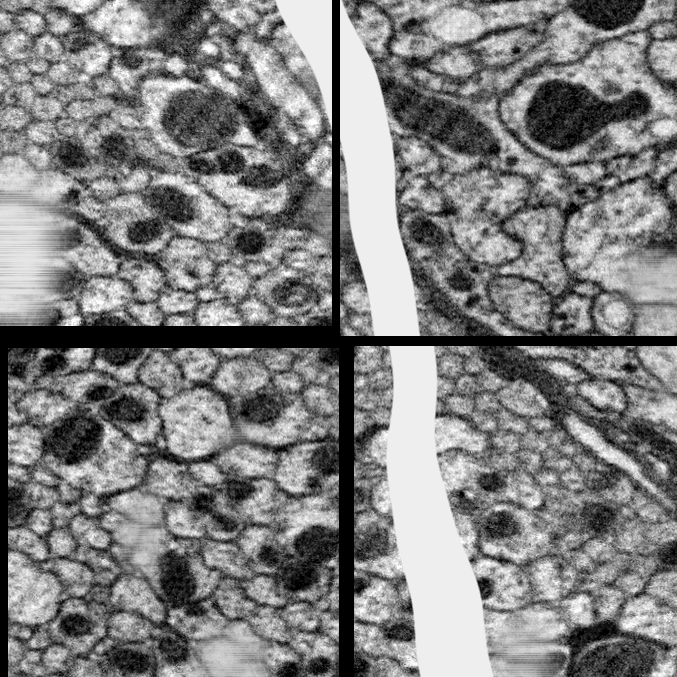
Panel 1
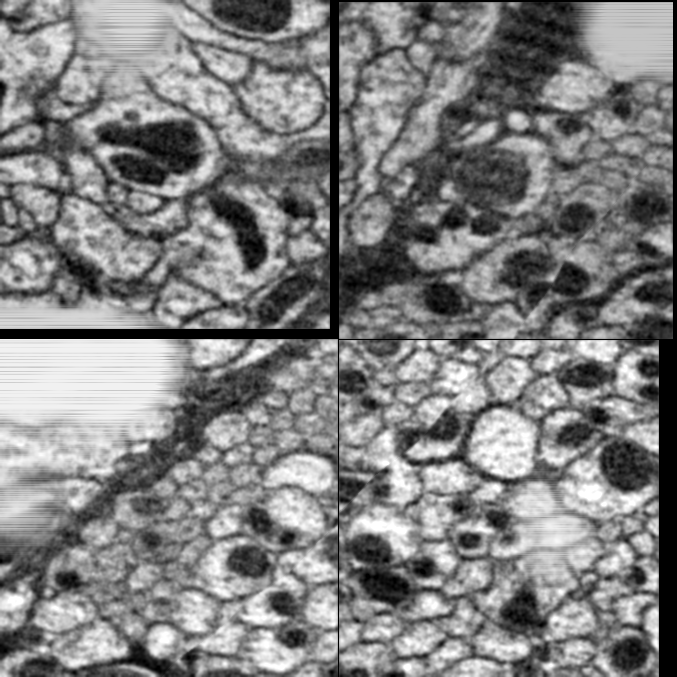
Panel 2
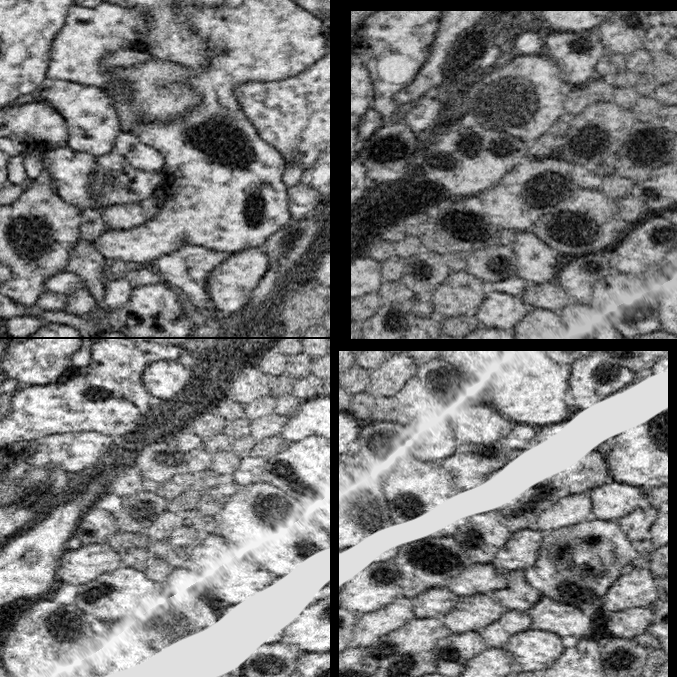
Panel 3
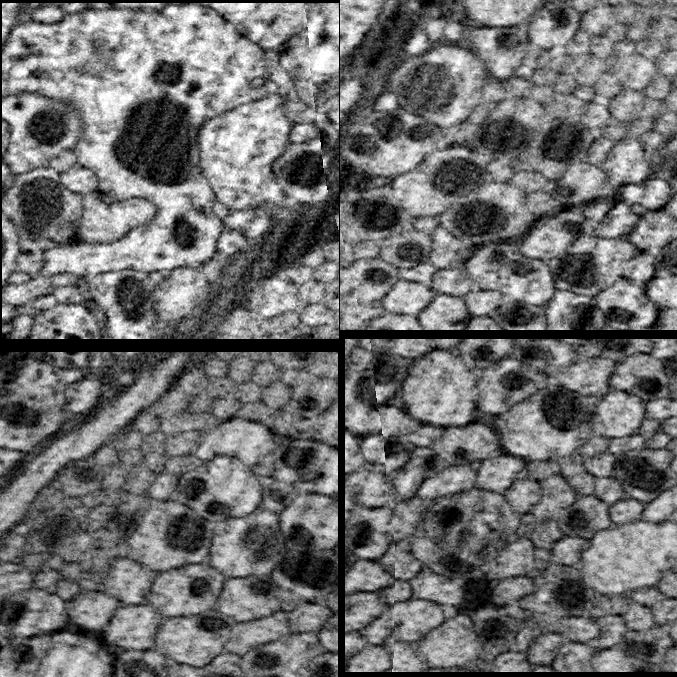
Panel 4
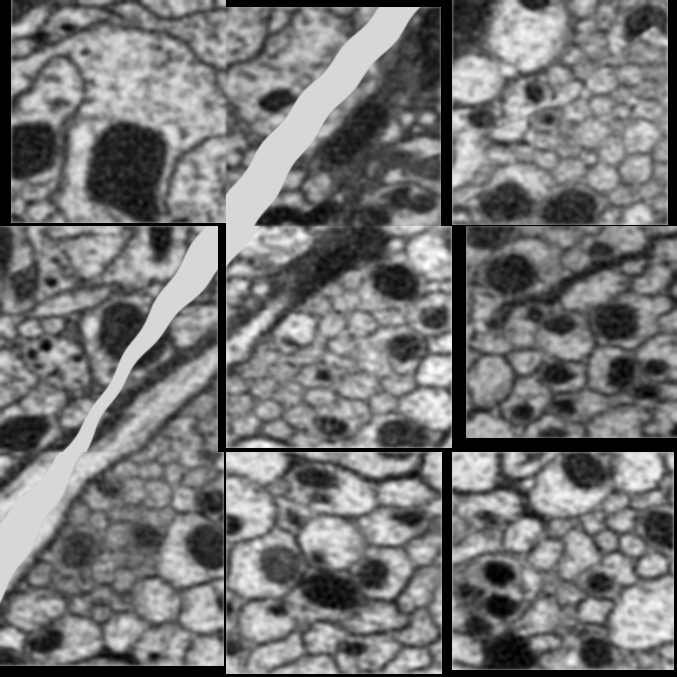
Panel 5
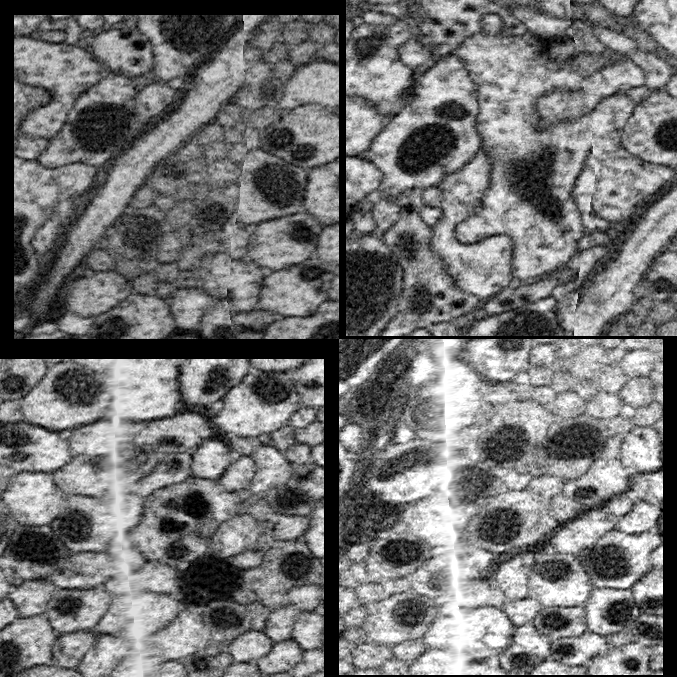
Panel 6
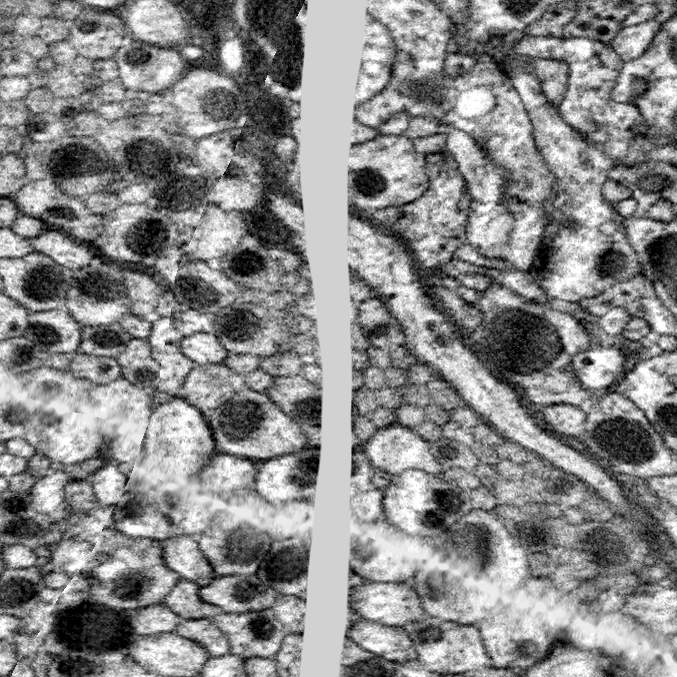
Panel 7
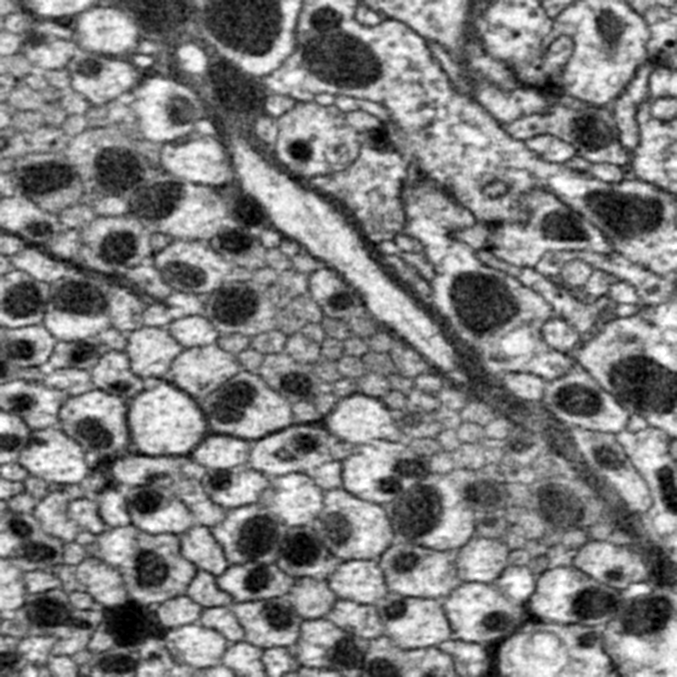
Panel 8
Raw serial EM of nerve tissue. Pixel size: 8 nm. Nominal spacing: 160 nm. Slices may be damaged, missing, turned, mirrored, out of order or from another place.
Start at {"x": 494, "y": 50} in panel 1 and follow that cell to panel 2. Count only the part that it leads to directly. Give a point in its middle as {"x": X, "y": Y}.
{"x": 233, "y": 68}

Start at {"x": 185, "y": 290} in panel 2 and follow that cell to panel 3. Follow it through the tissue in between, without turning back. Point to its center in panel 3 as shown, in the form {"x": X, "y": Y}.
{"x": 189, "y": 270}

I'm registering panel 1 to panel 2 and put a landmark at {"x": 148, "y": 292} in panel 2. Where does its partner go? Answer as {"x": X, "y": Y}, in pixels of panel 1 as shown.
{"x": 573, "y": 266}

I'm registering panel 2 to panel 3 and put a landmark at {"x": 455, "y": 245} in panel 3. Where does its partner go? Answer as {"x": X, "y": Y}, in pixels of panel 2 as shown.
{"x": 434, "y": 317}

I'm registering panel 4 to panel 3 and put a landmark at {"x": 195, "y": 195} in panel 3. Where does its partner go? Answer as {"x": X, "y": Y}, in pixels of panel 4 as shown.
{"x": 130, "y": 215}

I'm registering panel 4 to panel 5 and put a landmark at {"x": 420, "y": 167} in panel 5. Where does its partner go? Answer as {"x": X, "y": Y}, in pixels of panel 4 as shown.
{"x": 420, "y": 92}

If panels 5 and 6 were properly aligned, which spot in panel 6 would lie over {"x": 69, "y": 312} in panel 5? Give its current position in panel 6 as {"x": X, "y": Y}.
{"x": 465, "y": 320}

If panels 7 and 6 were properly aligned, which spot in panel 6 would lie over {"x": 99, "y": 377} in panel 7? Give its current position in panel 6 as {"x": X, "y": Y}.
{"x": 577, "y": 658}

